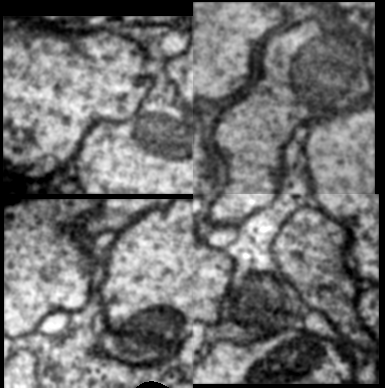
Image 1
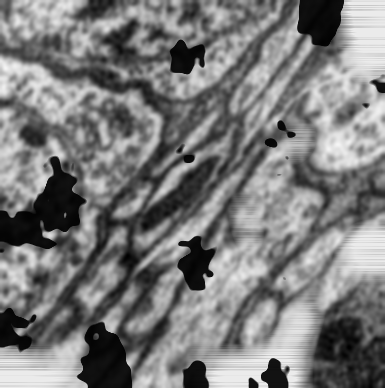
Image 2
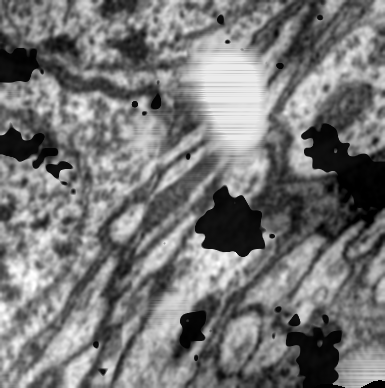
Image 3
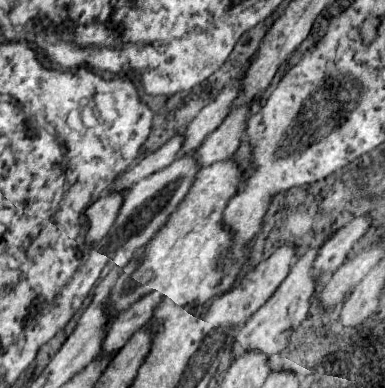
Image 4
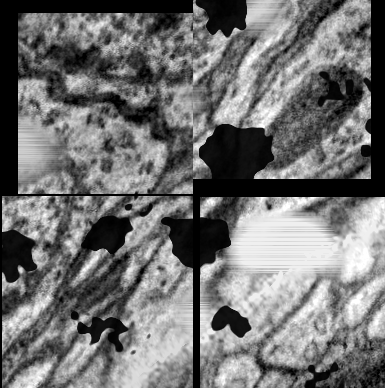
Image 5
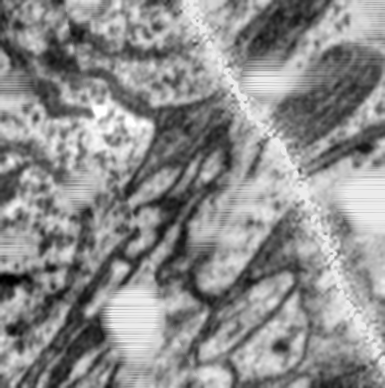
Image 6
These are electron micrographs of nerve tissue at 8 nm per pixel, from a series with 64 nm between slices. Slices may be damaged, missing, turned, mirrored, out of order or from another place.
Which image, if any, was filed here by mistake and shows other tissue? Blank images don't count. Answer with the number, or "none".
1

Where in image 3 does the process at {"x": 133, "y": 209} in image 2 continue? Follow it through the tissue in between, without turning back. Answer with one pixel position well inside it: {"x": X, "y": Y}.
{"x": 126, "y": 226}

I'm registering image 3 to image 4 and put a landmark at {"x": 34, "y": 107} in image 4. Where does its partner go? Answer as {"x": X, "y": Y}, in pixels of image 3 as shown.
{"x": 49, "y": 130}

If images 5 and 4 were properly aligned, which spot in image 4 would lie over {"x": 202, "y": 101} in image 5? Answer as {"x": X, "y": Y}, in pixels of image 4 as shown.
{"x": 210, "y": 100}

